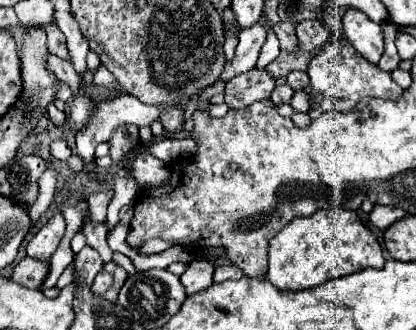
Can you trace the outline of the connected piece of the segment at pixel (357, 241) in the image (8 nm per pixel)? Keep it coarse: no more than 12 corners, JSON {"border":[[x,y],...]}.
{"border":[[354,211],[292,219],[268,247],[280,291],[384,267]]}

